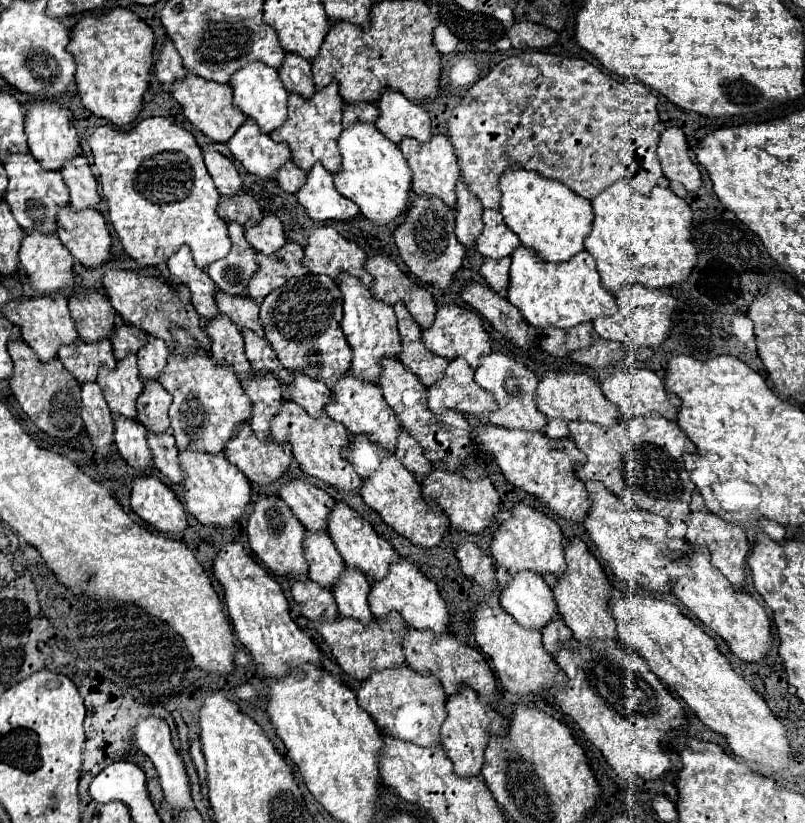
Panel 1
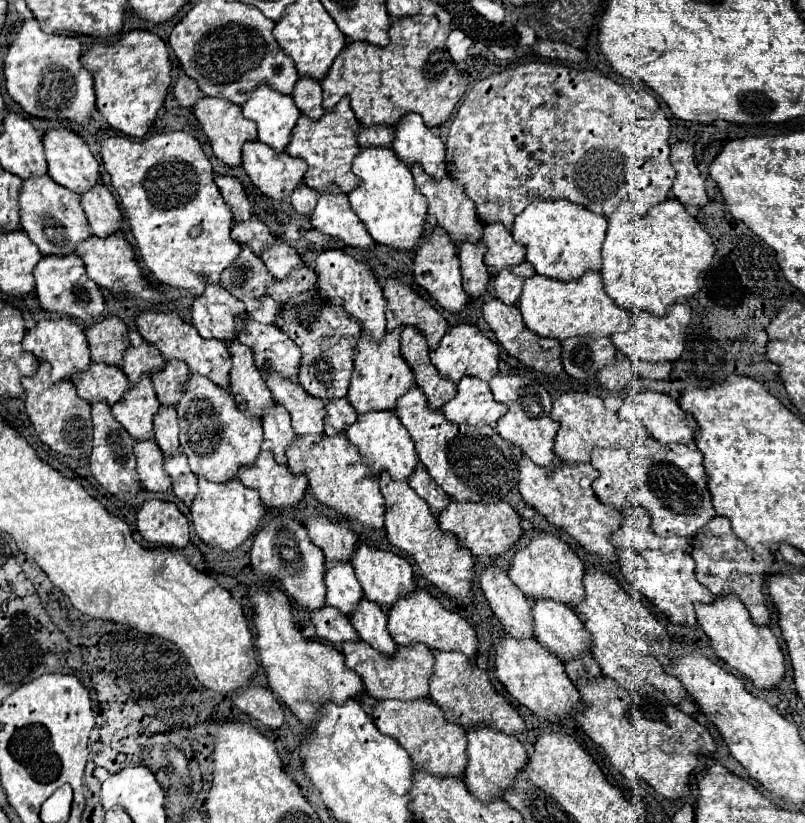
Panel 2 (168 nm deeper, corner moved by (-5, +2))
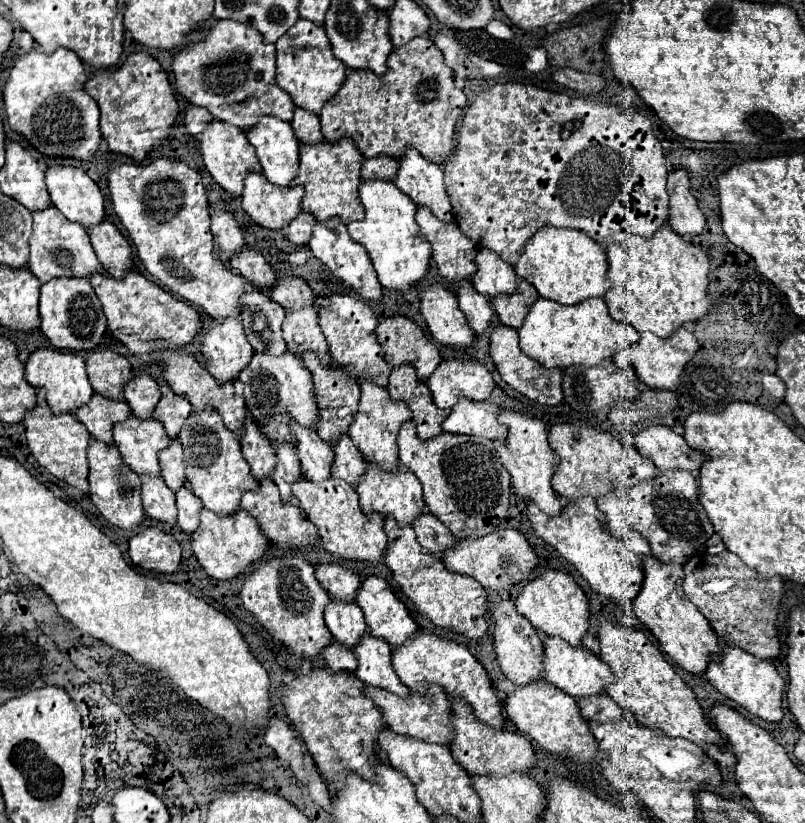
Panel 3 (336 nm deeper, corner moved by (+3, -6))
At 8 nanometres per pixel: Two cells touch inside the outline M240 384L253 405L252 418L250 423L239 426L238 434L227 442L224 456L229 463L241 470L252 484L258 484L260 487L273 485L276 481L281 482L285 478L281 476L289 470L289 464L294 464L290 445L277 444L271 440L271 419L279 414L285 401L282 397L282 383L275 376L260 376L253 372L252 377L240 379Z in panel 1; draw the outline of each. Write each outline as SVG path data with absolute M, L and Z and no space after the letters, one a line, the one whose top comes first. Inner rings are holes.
M252 373L248 379L240 379L245 394L253 405L251 429L260 442L268 442L271 436L271 419L280 412L285 401L282 397L282 383L275 376L260 376Z
M250 423L239 426L238 434L227 442L224 456L236 466L252 484L261 486L281 482L289 464L294 464L290 445L275 441L260 442Z

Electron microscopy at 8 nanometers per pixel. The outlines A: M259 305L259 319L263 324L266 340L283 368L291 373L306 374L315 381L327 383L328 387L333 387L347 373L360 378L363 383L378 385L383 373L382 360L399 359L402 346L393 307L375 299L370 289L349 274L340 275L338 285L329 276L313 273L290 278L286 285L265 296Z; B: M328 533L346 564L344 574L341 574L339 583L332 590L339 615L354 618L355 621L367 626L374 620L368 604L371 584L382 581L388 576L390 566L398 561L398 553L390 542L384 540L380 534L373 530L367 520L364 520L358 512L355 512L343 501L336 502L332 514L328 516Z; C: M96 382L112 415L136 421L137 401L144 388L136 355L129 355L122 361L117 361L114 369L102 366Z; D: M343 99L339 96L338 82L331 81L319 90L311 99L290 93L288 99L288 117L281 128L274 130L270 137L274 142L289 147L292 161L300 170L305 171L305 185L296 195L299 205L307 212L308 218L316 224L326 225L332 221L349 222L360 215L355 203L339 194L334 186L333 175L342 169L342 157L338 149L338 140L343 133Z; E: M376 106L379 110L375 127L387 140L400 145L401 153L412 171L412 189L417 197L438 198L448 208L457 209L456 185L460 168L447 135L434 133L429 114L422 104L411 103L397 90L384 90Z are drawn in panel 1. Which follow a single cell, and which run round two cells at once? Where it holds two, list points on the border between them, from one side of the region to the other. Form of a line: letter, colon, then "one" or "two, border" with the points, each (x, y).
A: two, border (338, 284), (342, 295), (340, 328), (351, 351), (348, 372)
B: two, border (346, 566), (348, 565), (359, 570), (371, 583)
C: one
D: two, border (306, 173), (319, 162), (332, 175)
E: two, border (434, 133), (428, 141), (423, 142), (411, 137), (405, 137), (400, 142), (400, 145)

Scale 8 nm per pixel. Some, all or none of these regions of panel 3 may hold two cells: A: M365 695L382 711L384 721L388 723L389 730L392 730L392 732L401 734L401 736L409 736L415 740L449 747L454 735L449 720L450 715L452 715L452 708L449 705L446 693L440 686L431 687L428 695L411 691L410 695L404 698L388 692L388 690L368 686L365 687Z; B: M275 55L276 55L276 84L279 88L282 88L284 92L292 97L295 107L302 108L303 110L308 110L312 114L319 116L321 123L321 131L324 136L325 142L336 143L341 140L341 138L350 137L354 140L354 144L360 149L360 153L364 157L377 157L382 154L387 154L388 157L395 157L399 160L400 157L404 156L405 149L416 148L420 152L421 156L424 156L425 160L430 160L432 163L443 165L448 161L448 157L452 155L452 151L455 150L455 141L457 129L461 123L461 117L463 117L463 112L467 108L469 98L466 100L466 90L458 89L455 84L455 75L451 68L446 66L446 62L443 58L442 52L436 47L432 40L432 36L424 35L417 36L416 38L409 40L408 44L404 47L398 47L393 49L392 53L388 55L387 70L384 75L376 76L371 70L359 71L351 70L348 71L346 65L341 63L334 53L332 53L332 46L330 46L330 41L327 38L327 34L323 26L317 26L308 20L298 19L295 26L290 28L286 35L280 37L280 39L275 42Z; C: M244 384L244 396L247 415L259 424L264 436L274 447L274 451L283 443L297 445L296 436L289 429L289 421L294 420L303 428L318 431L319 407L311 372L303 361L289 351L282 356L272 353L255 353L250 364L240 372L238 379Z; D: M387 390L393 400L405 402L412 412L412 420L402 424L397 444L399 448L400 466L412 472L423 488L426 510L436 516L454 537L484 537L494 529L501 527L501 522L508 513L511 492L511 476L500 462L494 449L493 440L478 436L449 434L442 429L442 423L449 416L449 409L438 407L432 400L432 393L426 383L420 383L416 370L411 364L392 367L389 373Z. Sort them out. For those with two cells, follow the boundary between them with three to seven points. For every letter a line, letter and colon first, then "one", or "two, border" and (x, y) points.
A: one
B: two, border (348, 71), (338, 91), (323, 105), (319, 115)
C: one
D: two, border (411, 420), (415, 427), (415, 432), (423, 438), (433, 438), (444, 433)

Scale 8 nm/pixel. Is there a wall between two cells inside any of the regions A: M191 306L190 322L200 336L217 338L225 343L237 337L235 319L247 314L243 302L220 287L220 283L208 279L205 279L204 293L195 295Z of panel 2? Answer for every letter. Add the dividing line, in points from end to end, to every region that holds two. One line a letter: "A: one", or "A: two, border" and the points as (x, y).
A: one

